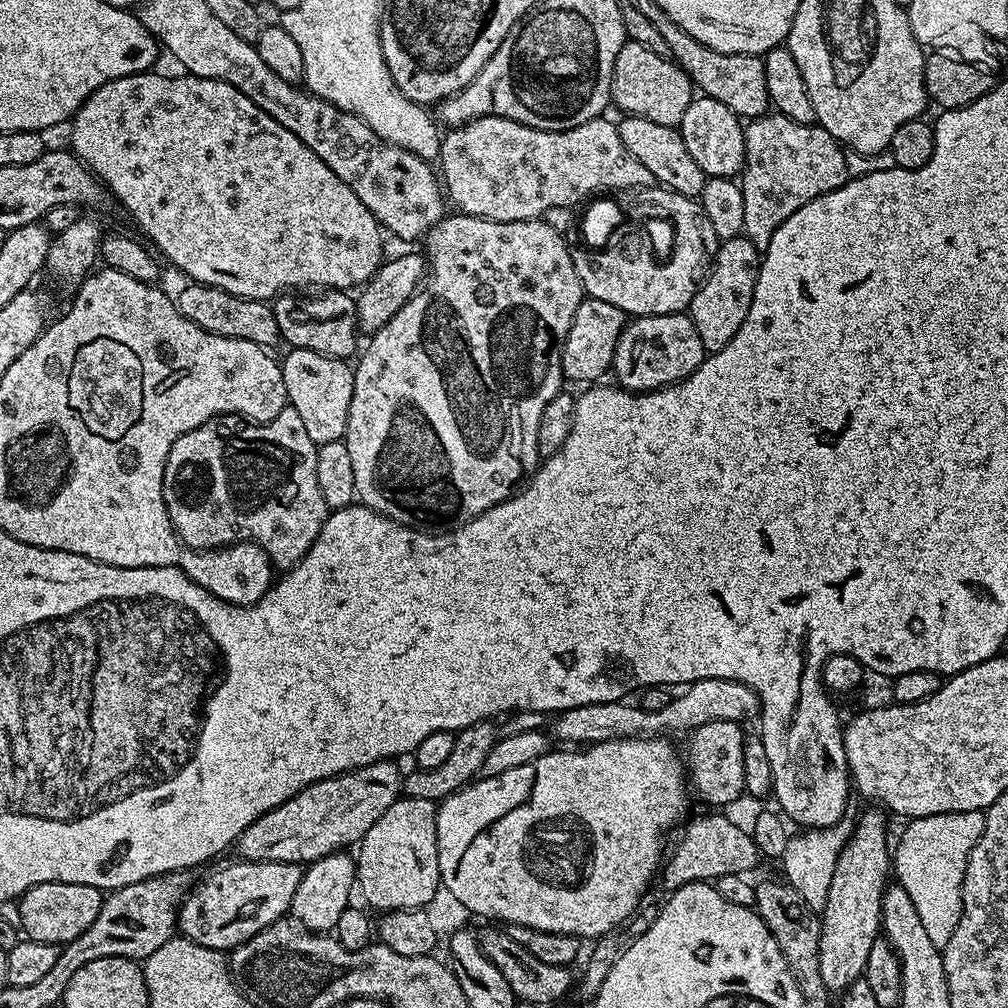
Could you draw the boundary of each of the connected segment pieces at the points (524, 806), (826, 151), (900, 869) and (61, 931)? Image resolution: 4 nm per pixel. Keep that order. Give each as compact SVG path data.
M635 736L625 740L598 742L581 747L579 750L560 750L564 752L549 750L533 764L517 766L514 770L506 770L497 776L477 778L464 788L459 788L452 796L439 801L436 809L438 870L441 885L450 890L468 908L473 917L485 916L488 922L504 920L505 925L521 924L530 926L534 930L570 934L581 938L587 938L587 936L599 938L619 929L621 927L619 924L623 920L628 920L635 914L640 899L647 894L648 887L652 884L652 879L655 876L657 879L661 871L662 857L666 852L664 835L668 831L671 833L689 815L687 812L690 784L686 779L686 768L682 763L681 753L679 756L675 746L668 740L671 739Z
M765 114L749 119L744 124L744 166L738 176L742 190L745 236L754 247L766 250L770 246L770 238L774 238L774 230L794 214L794 210L802 210L806 202L814 202L822 194L830 194L830 190L838 190L849 174L846 170L845 149L830 133L819 124L803 124L779 114Z
M955 812L954 814L934 814L933 816L917 816L909 819L908 824L904 828L904 833L900 836L900 841L894 844L894 880L902 886L902 890L906 890L906 894L910 894L910 902L914 902L914 910L918 910L918 918L922 922L922 927L926 929L926 935L930 937L930 942L934 942L934 946L943 950L946 942L950 942L950 938L954 934L954 930L958 930L958 918L962 918L962 882L966 874L966 862L970 858L970 850L974 850L974 846L978 842L978 838L982 838L982 830L984 829L984 812Z
M42 882L19 897L18 924L27 939L63 946L78 938L78 934L98 918L104 898L105 893L94 886L82 886L78 882Z

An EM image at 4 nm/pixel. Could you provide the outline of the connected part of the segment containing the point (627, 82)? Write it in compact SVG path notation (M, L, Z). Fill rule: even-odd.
M625 39L622 50L618 50L612 71L611 103L617 104L621 113L650 118L650 122L658 122L658 126L676 128L693 98L692 80L676 65L675 60L654 54L654 50L646 50L646 46L638 46L638 42Z

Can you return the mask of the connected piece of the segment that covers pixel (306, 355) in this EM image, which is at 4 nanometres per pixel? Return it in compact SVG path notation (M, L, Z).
M293 348L290 354L282 359L282 382L286 382L286 394L289 405L298 410L302 417L306 434L310 434L310 442L317 446L326 442L344 439L346 422L350 418L350 398L354 398L354 378L356 377L353 365L347 359L330 357L326 354L315 353L314 350L302 350Z

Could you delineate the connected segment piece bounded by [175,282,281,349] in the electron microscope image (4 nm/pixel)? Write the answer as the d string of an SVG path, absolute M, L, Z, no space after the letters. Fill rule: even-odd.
M185 283L180 296L175 297L177 308L190 322L202 326L202 330L210 330L210 334L218 334L226 338L242 338L246 342L254 342L262 348L271 349L281 342L278 330L278 318L274 318L272 304L262 300L238 298L226 290L218 290L218 286L209 284Z

